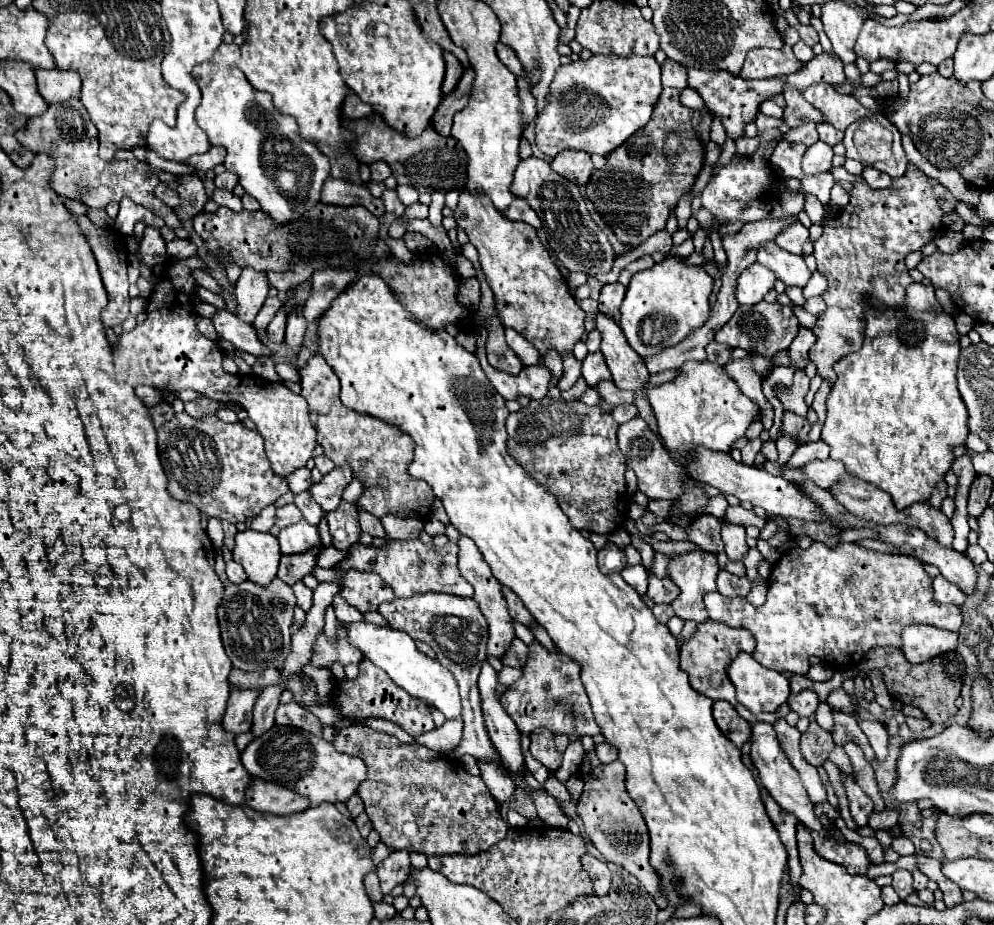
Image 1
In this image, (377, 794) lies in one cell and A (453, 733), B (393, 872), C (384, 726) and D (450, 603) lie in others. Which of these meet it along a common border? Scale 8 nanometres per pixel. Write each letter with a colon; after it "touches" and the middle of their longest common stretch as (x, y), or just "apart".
A: touches (429, 748)
B: touches (402, 849)
C: touches (388, 734)
D: touches (450, 759)

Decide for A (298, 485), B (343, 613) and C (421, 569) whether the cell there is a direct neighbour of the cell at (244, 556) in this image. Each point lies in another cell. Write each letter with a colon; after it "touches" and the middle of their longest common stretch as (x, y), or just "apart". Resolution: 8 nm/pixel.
A: apart
B: apart
C: apart

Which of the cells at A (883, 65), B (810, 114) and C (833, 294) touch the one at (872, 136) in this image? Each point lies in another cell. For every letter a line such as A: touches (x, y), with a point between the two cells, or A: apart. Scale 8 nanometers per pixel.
A: apart
B: apart
C: touches (902, 174)

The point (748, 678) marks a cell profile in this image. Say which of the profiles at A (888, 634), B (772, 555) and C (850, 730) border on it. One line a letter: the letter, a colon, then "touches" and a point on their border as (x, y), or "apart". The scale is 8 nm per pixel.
A: touches (766, 666)
B: apart
C: apart

